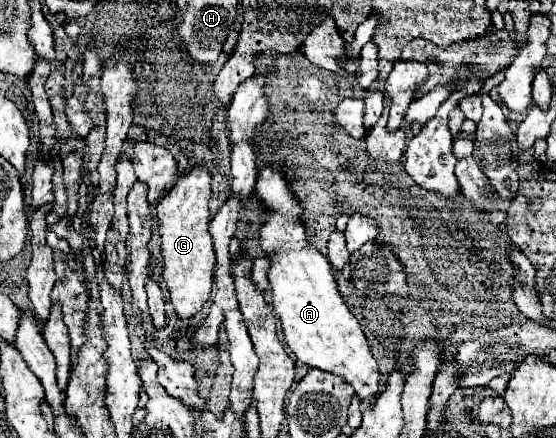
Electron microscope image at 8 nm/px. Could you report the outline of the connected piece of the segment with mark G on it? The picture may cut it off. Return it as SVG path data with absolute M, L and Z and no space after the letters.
M195 165L187 175L179 177L169 193L157 205L159 233L161 233L161 251L165 259L163 279L171 293L171 301L181 319L197 315L209 299L213 267L215 267L215 251L213 241L209 237L209 203L211 197L211 175L207 167Z

